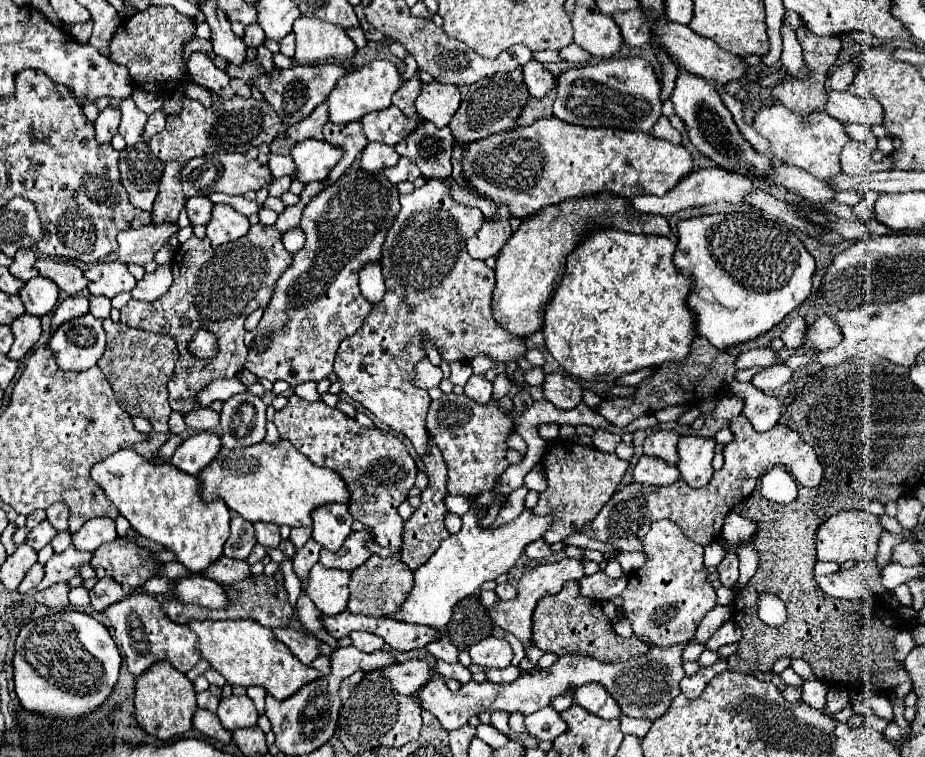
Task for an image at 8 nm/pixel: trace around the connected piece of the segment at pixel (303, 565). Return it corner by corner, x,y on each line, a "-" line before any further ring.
312,539
304,547
296,549
296,553
292,557
292,563
294,563
294,571
296,571
296,575
300,577
302,583
306,581
306,575
312,569
312,565
318,563
318,553
320,553
320,545
314,543

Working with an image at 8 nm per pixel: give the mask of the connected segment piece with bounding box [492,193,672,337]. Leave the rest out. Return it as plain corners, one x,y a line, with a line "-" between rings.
608,193
584,199
568,199
560,205
546,207
538,215
522,221
518,231
510,235
496,259
496,285
492,291
492,317
494,321
516,337
528,337
544,327
544,307
556,293
568,253
584,239
594,227
616,227
630,233
650,233
670,237
668,219
662,215
632,215
630,205
622,197

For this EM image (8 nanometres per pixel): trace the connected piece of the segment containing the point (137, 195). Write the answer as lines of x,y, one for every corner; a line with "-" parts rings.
142,141
126,145
120,151
120,175
122,185
128,191
130,203
142,211
152,211
152,203
158,195
158,183
164,163

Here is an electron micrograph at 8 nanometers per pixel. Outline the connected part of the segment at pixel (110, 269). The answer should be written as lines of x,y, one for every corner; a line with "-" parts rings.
104,261
96,263
84,271
90,295
116,297
122,291
132,291
136,287
136,279
128,273
126,265
120,261

